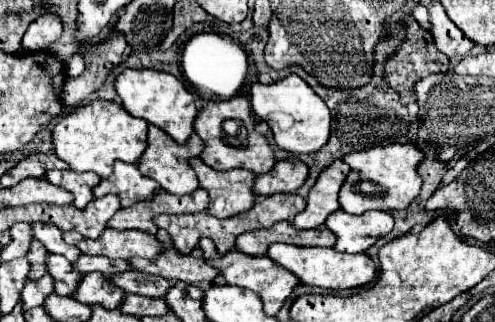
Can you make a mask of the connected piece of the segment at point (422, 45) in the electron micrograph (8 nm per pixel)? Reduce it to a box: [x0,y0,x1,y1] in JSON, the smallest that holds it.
[384,16,448,104]

